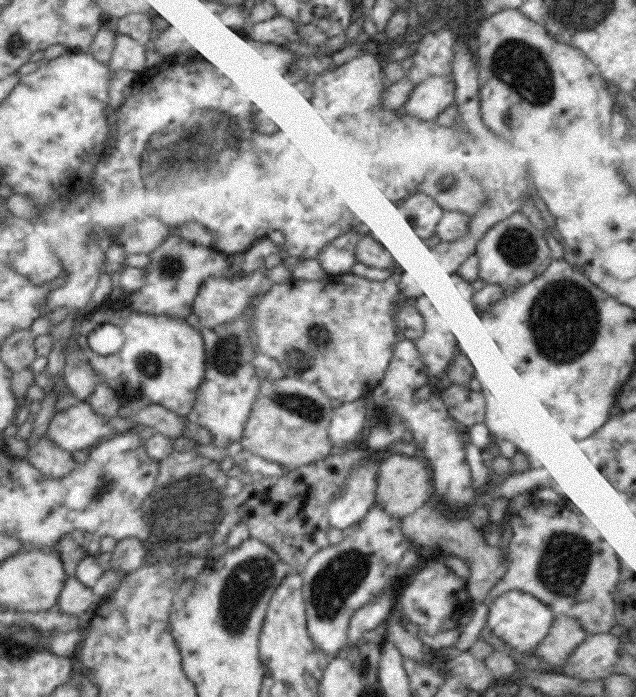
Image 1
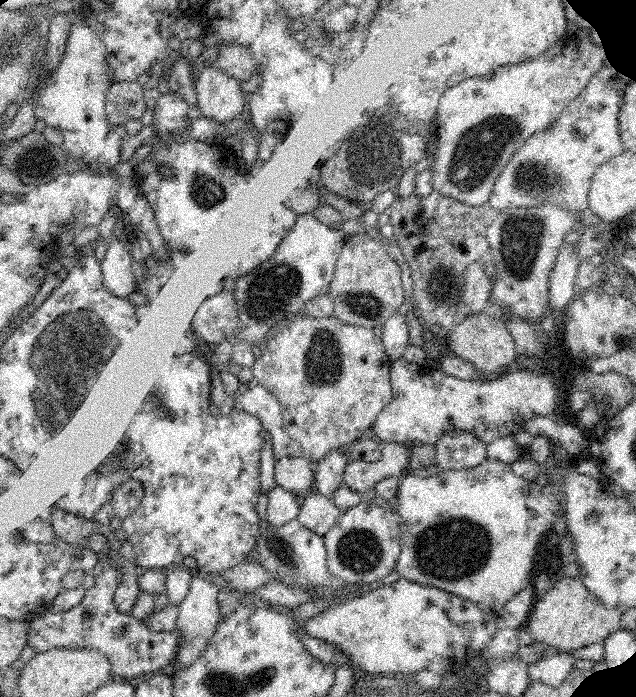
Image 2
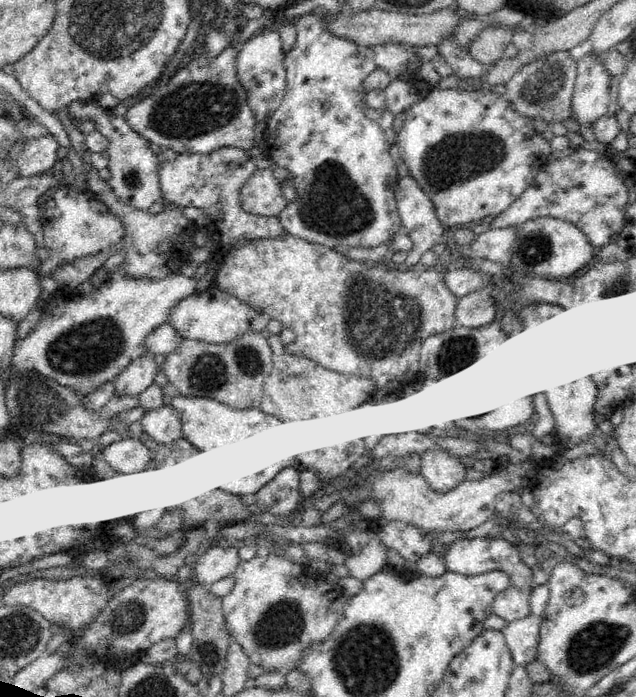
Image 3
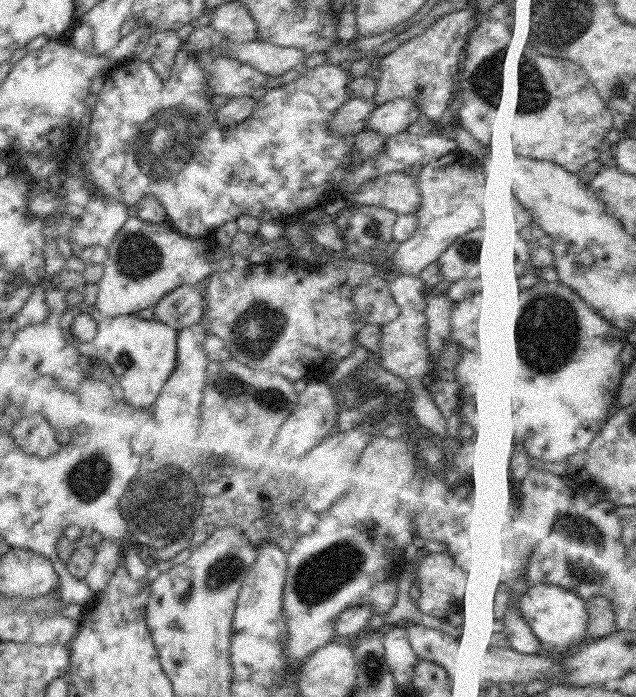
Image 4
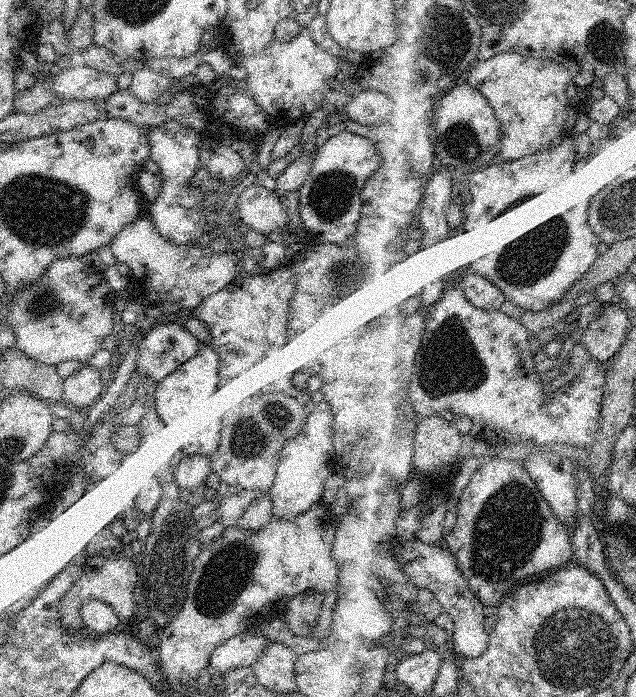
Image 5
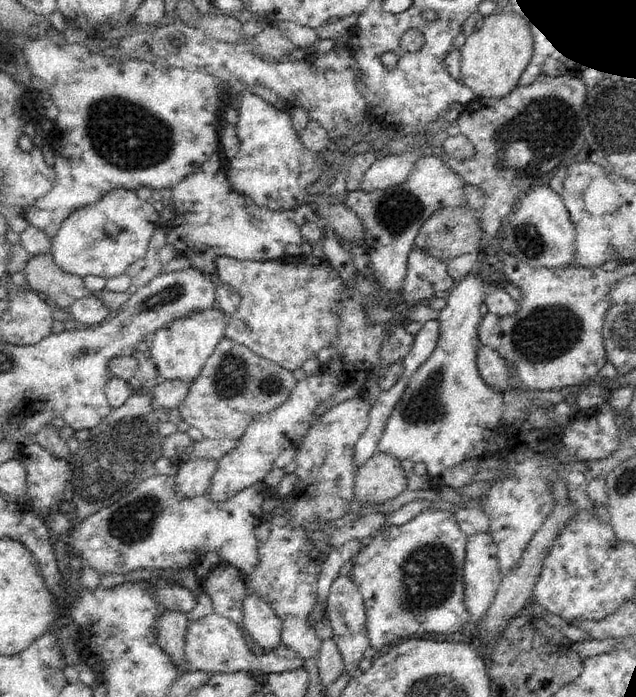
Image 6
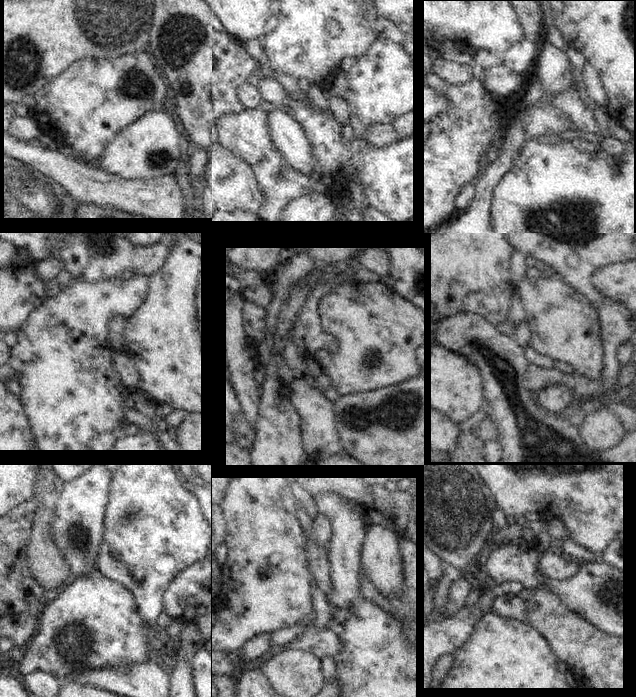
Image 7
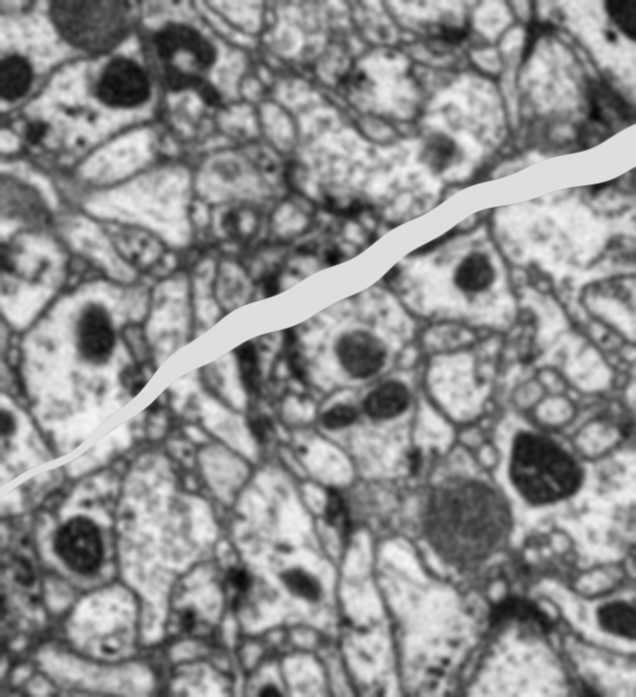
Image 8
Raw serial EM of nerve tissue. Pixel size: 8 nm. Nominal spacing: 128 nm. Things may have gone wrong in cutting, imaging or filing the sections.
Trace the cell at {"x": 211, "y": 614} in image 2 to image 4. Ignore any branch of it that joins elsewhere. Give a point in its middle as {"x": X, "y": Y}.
{"x": 393, "y": 119}

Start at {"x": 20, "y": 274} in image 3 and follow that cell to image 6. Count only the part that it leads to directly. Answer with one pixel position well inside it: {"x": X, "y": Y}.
{"x": 173, "y": 627}

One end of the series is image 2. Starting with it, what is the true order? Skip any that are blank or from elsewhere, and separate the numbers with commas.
2, 1, 4, 8, 7, 6, 5, 3

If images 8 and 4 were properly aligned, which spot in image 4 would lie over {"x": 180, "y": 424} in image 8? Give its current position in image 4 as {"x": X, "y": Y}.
{"x": 435, "y": 411}

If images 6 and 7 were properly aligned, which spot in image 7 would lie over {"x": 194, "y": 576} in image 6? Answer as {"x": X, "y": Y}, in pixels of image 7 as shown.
{"x": 342, "y": 618}

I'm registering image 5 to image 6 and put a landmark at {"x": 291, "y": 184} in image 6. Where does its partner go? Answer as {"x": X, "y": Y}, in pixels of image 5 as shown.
{"x": 225, "y": 207}

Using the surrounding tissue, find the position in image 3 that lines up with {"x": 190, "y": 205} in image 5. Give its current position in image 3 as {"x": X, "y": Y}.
{"x": 422, "y": 522}

